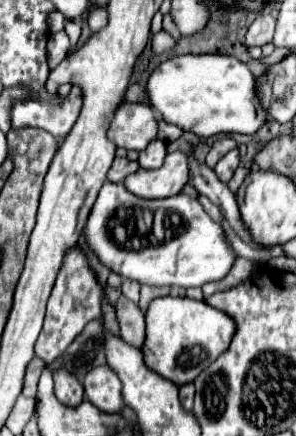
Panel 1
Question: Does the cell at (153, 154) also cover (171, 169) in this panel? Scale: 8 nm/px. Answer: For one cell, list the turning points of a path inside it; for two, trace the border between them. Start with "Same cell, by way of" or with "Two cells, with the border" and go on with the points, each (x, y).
Two cells, with the border (140, 168), (148, 170), (158, 169), (159, 167), (161, 167), (161, 165), (163, 165), (163, 161), (165, 160), (166, 154), (168, 154)

